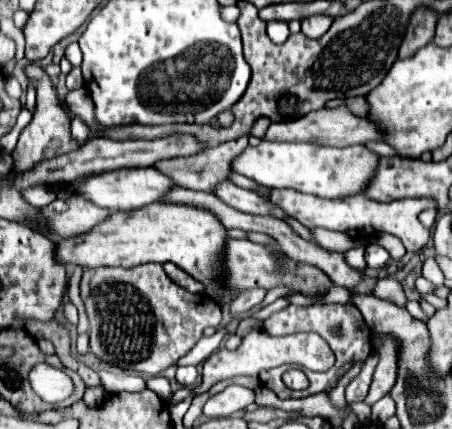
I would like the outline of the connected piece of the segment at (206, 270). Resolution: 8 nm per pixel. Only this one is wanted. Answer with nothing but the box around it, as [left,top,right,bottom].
[55,204,225,292]

